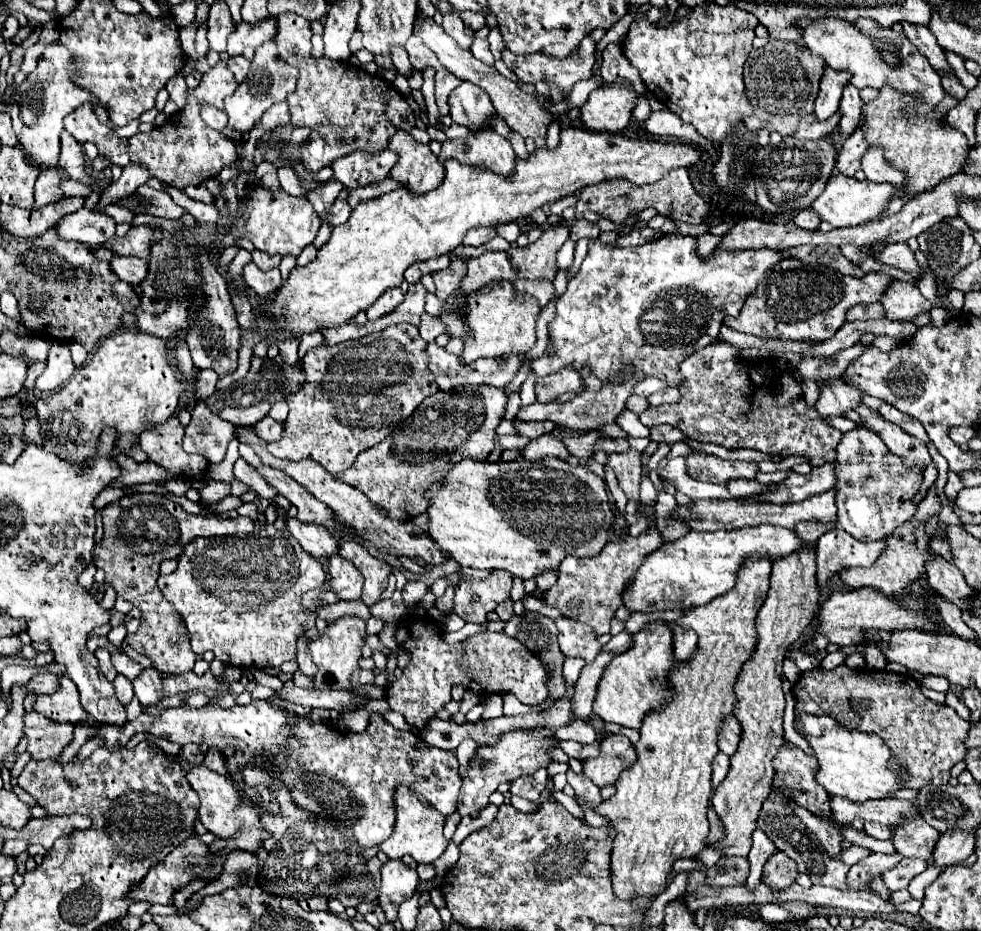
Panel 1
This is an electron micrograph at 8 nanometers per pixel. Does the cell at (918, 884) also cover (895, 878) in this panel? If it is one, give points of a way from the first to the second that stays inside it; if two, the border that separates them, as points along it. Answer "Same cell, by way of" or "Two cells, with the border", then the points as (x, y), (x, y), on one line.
Two cells, with the border (907, 889), (908, 885), (910, 884), (910, 881), (912, 881), (914, 877), (920, 875), (920, 873), (926, 871), (929, 865)

